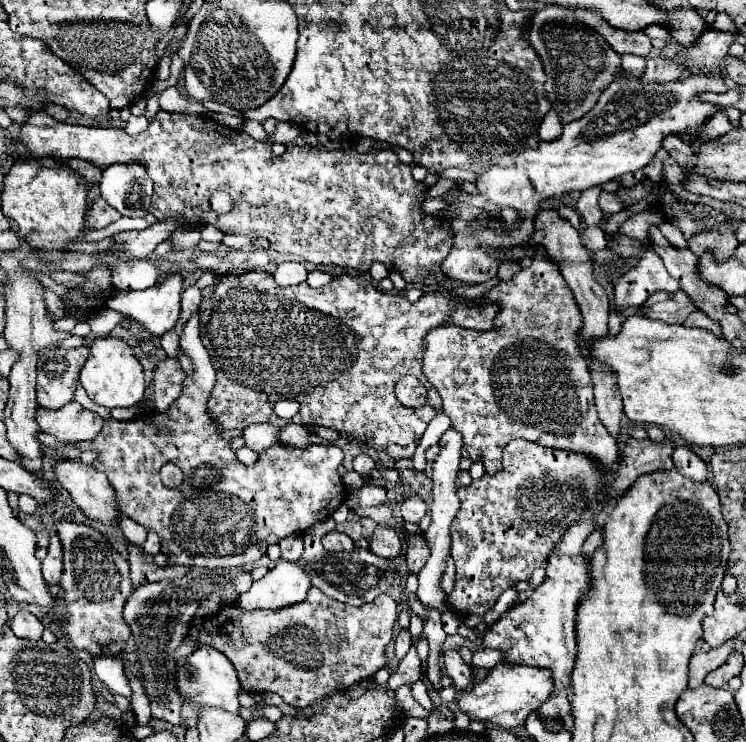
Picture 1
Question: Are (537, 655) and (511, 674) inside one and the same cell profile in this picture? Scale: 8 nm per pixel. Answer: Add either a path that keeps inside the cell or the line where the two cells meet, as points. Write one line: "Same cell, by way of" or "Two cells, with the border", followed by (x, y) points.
Two cells, with the border (505, 661), (515, 664), (548, 668), (552, 670), (554, 692), (552, 693), (550, 699), (548, 699), (539, 708), (538, 713)

